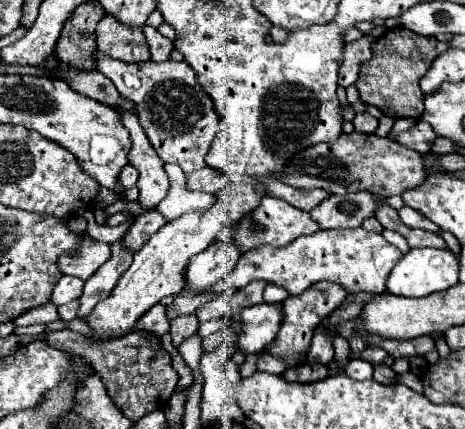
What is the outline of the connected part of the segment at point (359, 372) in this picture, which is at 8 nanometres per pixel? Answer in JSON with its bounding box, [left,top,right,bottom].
[344,359,374,381]

